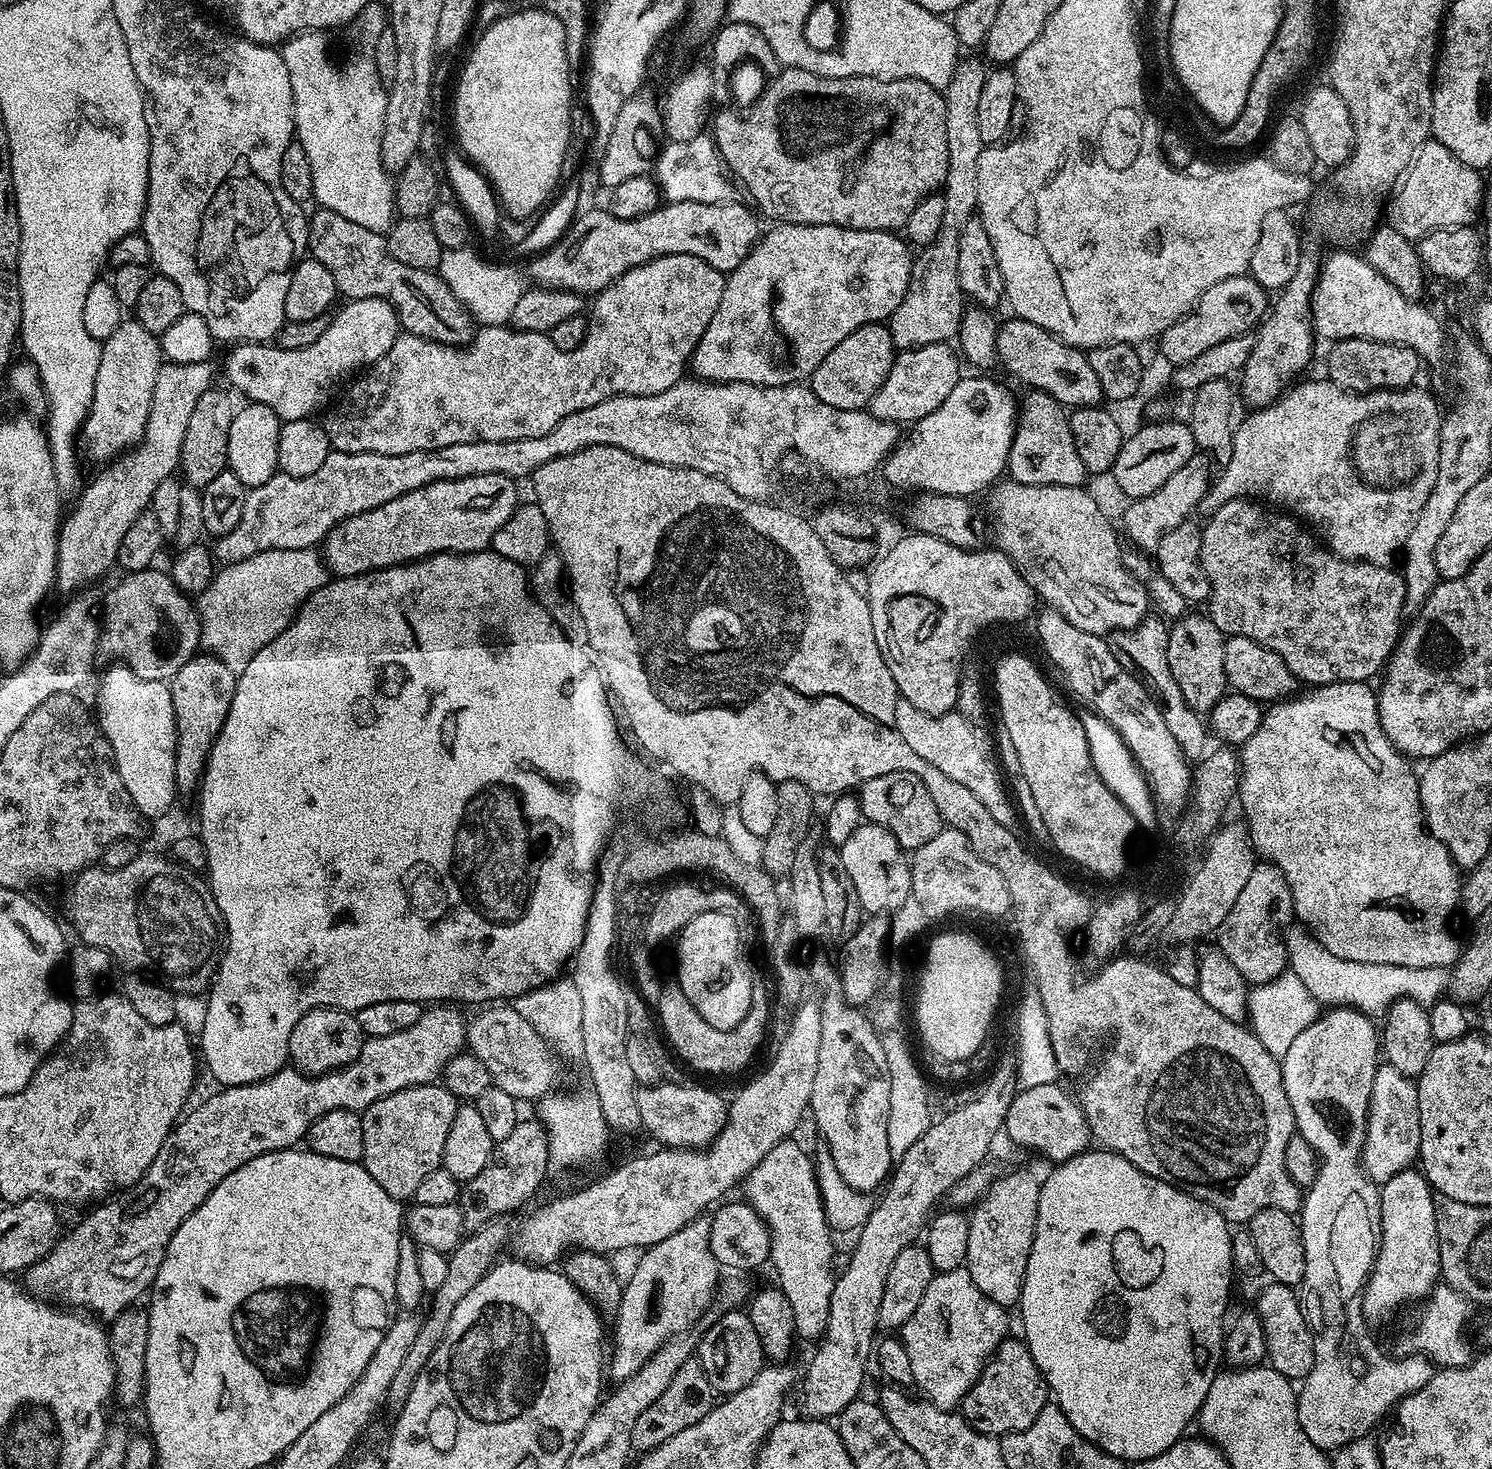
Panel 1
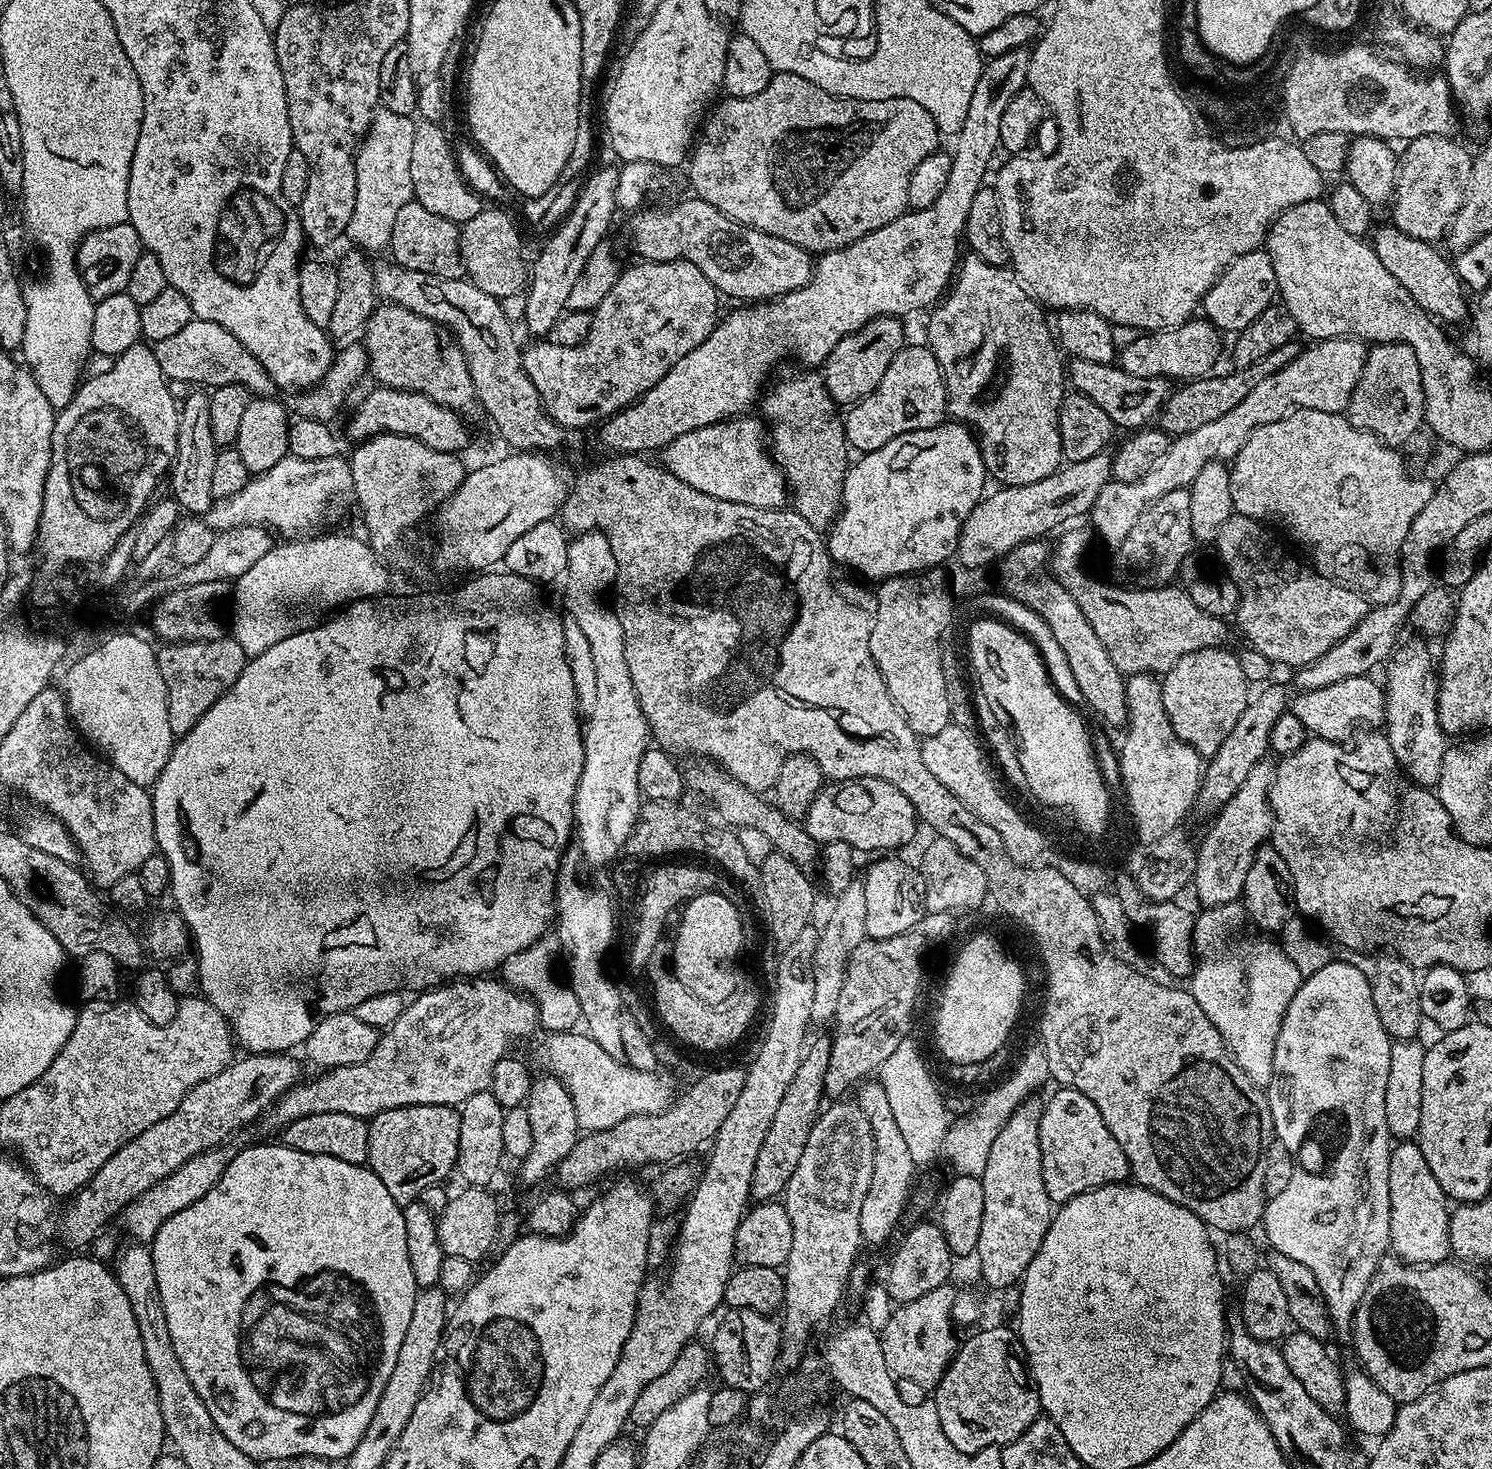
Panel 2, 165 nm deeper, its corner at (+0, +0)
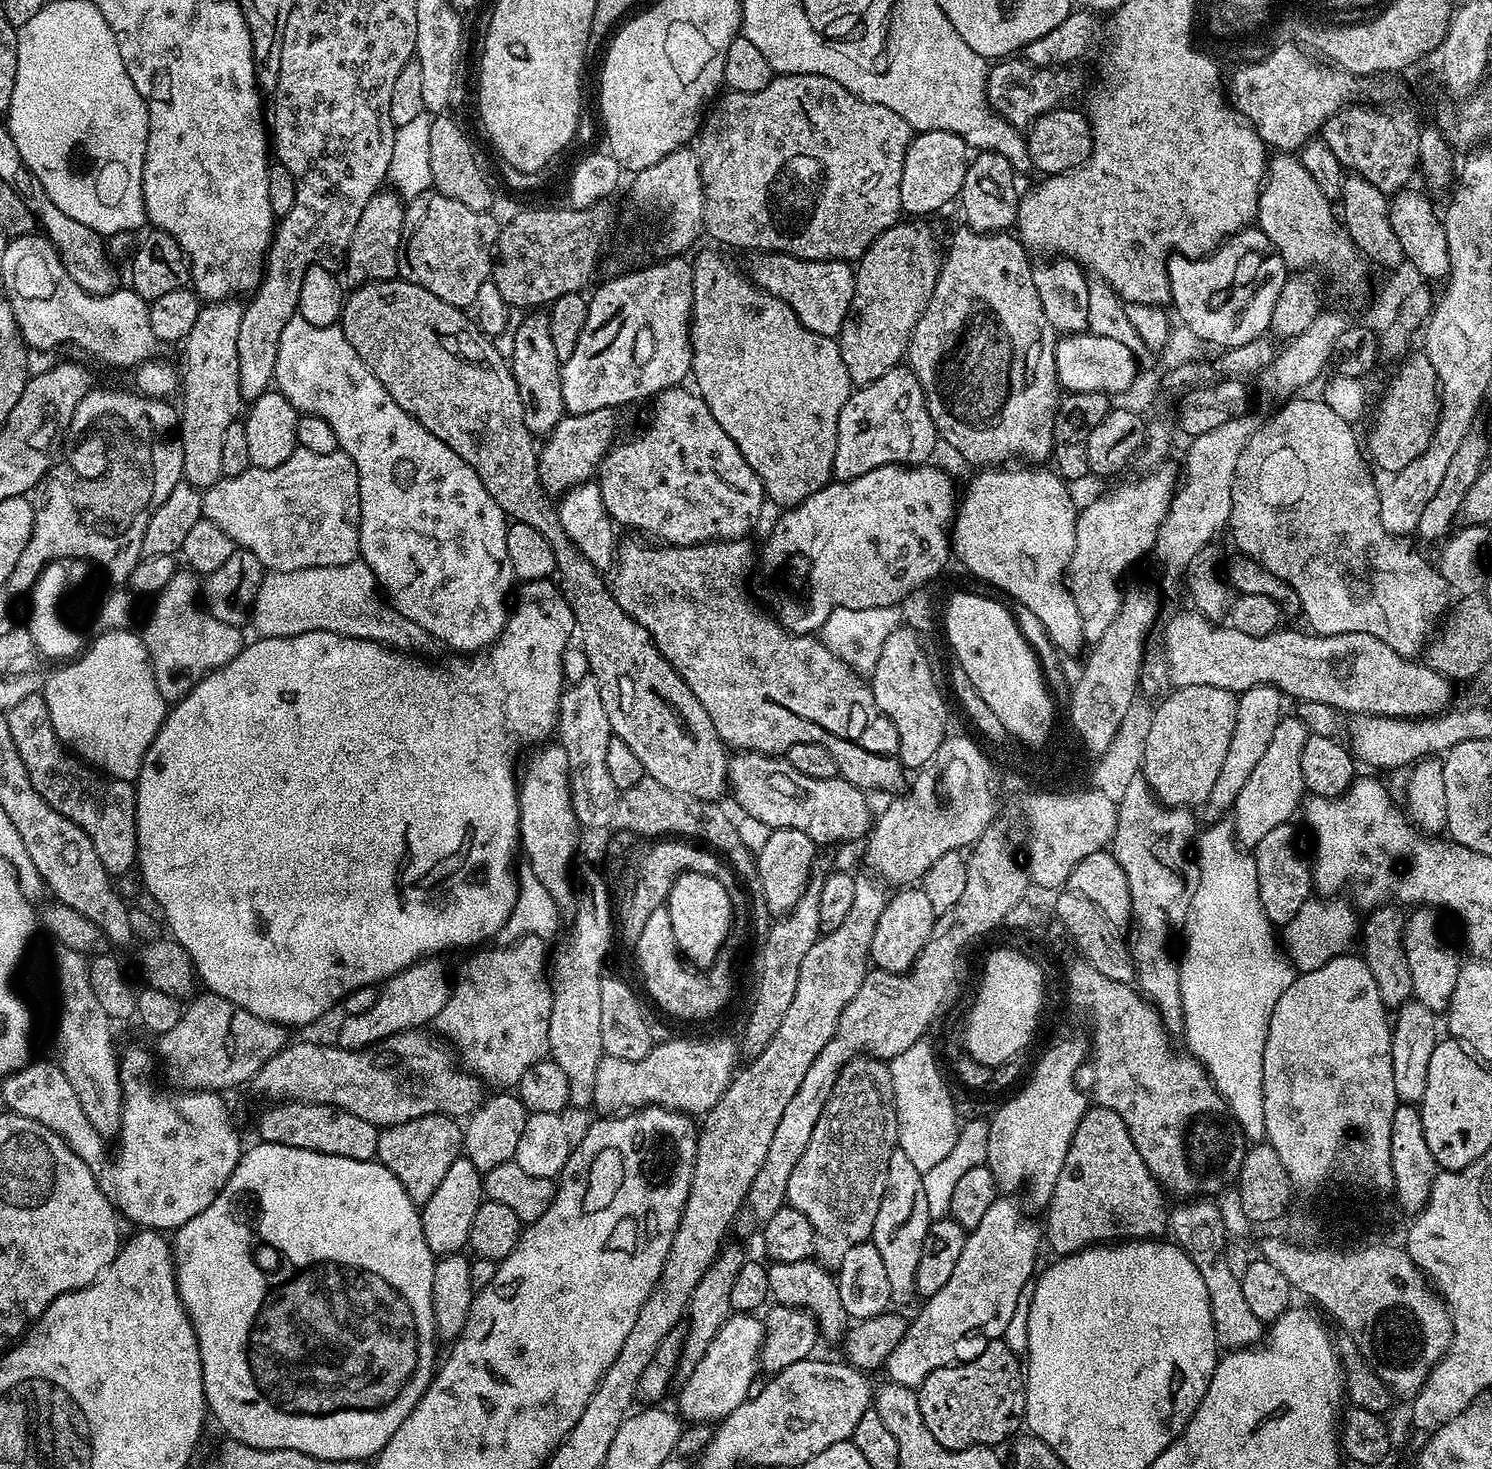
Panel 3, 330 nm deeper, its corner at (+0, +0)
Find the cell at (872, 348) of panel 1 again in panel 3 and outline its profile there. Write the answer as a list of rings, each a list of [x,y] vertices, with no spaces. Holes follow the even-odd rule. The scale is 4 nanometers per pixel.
[[[920,218],[890,226],[864,251],[854,268],[854,298],[838,337],[853,385],[874,382],[905,359],[914,326],[934,294],[941,263],[942,244],[936,241],[935,230]]]

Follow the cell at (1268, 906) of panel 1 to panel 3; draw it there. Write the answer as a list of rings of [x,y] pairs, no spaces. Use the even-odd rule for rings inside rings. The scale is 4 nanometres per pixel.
[[[1289,822],[1282,826],[1274,826],[1262,842],[1254,845],[1254,859],[1258,874],[1258,894],[1264,912],[1273,925],[1283,926],[1298,914],[1298,910],[1313,895],[1312,866],[1310,856],[1304,853],[1304,844],[1300,841],[1300,832],[1295,823]]]

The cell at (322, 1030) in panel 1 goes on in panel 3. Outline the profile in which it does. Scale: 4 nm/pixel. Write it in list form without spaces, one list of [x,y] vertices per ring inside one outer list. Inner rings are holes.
[[[436,958],[417,960],[409,968],[403,968],[397,976],[383,981],[376,1001],[368,1010],[362,1014],[343,1017],[338,1037],[340,1047],[370,1048],[379,1040],[385,1040],[399,1032],[420,1030],[431,1025],[448,1001],[450,991],[450,976],[444,973],[444,968],[438,961]]]

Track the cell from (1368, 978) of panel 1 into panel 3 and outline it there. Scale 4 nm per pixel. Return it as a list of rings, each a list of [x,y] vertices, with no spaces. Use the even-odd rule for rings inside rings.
[[[1310,898],[1301,906],[1298,914],[1294,914],[1294,918],[1283,925],[1282,944],[1297,973],[1318,970],[1318,966],[1326,966],[1326,962],[1347,956],[1353,951],[1352,943],[1355,940],[1357,943],[1362,920],[1356,917],[1357,909],[1351,903],[1348,905],[1340,899],[1344,898]]]

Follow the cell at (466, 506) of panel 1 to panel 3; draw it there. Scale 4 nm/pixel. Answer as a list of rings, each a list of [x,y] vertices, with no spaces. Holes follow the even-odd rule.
[[[613,409],[594,410],[577,416],[565,414],[538,448],[540,485],[549,494],[563,494],[574,486],[585,484],[597,475],[604,455],[617,443],[616,416]]]

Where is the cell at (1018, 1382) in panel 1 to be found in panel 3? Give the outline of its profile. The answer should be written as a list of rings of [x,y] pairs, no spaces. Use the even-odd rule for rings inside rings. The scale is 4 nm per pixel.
[[[1003,1339],[992,1340],[978,1358],[934,1370],[920,1384],[916,1397],[922,1422],[926,1422],[926,1430],[942,1446],[954,1449],[1000,1446],[1007,1436],[1015,1437],[1021,1431],[1026,1372],[1021,1357],[1019,1360],[1015,1350],[1004,1343]]]

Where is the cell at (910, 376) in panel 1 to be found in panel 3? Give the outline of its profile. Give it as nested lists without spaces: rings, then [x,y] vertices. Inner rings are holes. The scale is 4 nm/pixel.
[[[897,366],[882,374],[882,378],[857,387],[848,397],[846,406],[842,406],[842,414],[838,414],[838,434],[832,475],[836,480],[853,480],[862,474],[870,474],[870,470],[878,470],[878,466],[887,464],[924,466],[931,461],[928,459],[931,458],[936,444],[938,445],[938,433],[928,413],[924,388],[911,368]]]

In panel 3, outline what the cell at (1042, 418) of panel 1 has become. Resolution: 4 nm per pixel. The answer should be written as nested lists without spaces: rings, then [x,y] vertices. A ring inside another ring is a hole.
[[[960,226],[952,236],[952,241],[946,244],[946,251],[942,256],[940,273],[934,286],[934,294],[926,306],[926,310],[918,318],[912,331],[906,353],[907,367],[918,378],[924,388],[924,397],[930,418],[934,422],[939,439],[944,440],[968,464],[976,466],[1000,466],[1005,462],[1012,462],[1015,456],[1021,456],[1024,462],[1044,462],[1051,457],[1054,442],[1054,418],[1056,407],[1062,399],[1062,389],[1056,373],[1056,342],[1058,334],[1046,322],[1046,314],[1042,314],[1042,298],[1038,298],[1038,290],[1034,287],[1032,270],[1033,261],[1028,261],[1029,249],[1011,231],[1003,232],[975,232],[970,227]]]

